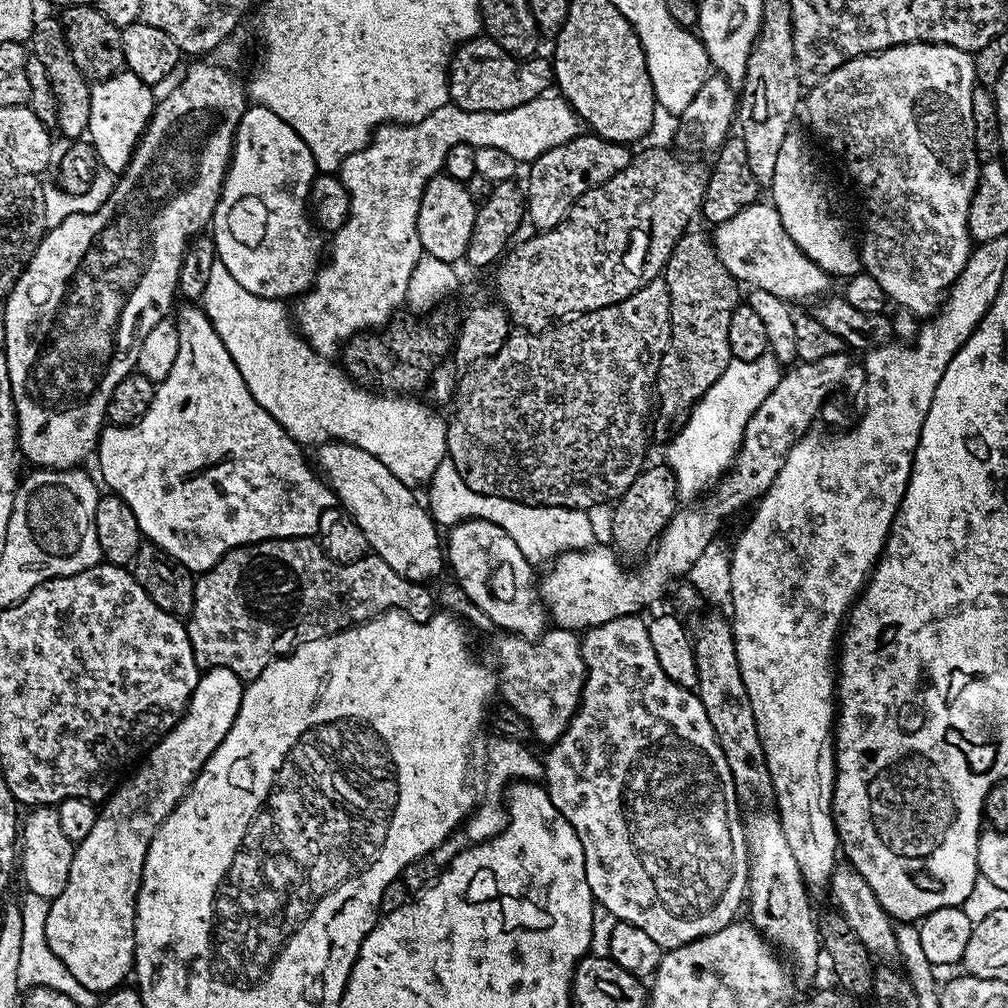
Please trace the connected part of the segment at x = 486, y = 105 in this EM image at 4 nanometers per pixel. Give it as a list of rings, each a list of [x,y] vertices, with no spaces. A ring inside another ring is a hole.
[[[479,36],[457,47],[449,63],[448,92],[451,103],[472,113],[516,109],[545,95],[555,76],[552,63],[542,56],[519,58],[508,54],[487,36]]]

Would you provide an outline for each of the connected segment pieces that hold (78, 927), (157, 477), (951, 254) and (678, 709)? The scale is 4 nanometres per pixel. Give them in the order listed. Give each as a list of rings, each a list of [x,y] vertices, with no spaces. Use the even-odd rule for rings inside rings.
[[[207,669],[183,718],[148,749],[135,771],[103,801],[94,830],[75,845],[66,890],[48,906],[46,942],[89,994],[107,994],[129,979],[136,950],[136,899],[148,847],[158,826],[178,807],[196,774],[226,738],[245,687],[234,670]]]
[[[184,302],[179,305],[180,320],[176,324],[178,330],[178,358],[174,358],[174,367],[164,380],[155,385],[156,393],[139,422],[123,426],[108,426],[101,431],[98,445],[100,456],[99,479],[109,484],[115,495],[122,497],[126,506],[134,510],[134,518],[138,518],[141,537],[145,541],[156,544],[175,563],[187,568],[193,574],[209,572],[232,548],[242,548],[245,544],[261,544],[263,540],[295,540],[297,536],[315,537],[320,531],[320,519],[327,508],[333,507],[334,493],[327,483],[318,475],[317,469],[308,465],[306,457],[300,453],[301,445],[293,440],[284,427],[269,414],[250,394],[243,374],[238,370],[230,350],[218,338],[210,318],[203,307],[196,302]]]
[[[899,44],[881,52],[870,52],[866,56],[855,56],[842,66],[838,66],[828,76],[821,76],[807,89],[802,108],[808,111],[808,124],[812,132],[836,156],[844,156],[844,168],[850,179],[856,183],[860,196],[864,199],[864,237],[859,237],[860,263],[866,271],[882,286],[885,297],[901,304],[908,312],[920,318],[928,318],[942,303],[942,297],[960,277],[966,266],[968,254],[974,247],[974,241],[968,234],[968,211],[970,202],[980,184],[981,161],[974,150],[974,114],[970,114],[970,94],[977,87],[976,68],[972,56],[949,44]]]
[[[639,615],[619,616],[610,622],[600,624],[597,628],[587,629],[583,633],[580,649],[584,659],[584,689],[580,695],[580,705],[576,708],[572,720],[555,744],[547,749],[548,757],[543,757],[543,783],[548,790],[550,802],[574,826],[578,842],[582,842],[582,854],[586,862],[586,880],[590,882],[592,899],[595,903],[606,906],[617,921],[633,924],[650,936],[661,949],[681,948],[713,932],[722,930],[727,924],[737,919],[736,911],[741,911],[748,890],[748,844],[744,840],[744,821],[742,808],[736,798],[736,787],[726,766],[726,754],[718,746],[714,726],[706,718],[706,710],[700,697],[691,687],[676,684],[662,670],[658,654],[650,642],[647,623]]]

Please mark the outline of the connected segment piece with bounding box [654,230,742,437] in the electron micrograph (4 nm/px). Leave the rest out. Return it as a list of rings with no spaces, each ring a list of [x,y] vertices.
[[[695,230],[685,232],[676,243],[664,267],[662,279],[666,282],[666,290],[670,290],[672,333],[656,371],[654,392],[658,400],[660,396],[660,417],[656,420],[656,432],[667,437],[677,421],[687,417],[692,407],[706,394],[706,390],[710,390],[710,386],[722,378],[726,366],[733,360],[730,354],[730,314],[734,314],[734,310],[742,303],[742,288],[730,270],[722,266],[722,258],[718,258],[715,243]]]

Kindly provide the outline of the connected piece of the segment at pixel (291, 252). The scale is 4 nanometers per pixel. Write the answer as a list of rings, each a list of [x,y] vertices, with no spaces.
[[[245,107],[244,117],[236,127],[232,162],[228,165],[228,174],[224,178],[210,225],[218,263],[230,270],[234,282],[238,282],[242,290],[250,290],[250,294],[260,296],[263,300],[288,302],[288,299],[291,301],[303,296],[315,282],[322,267],[322,253],[326,248],[325,237],[324,240],[320,237],[321,229],[310,215],[312,179],[316,175],[318,169],[314,154],[310,154],[310,146],[302,142],[300,135],[290,125],[282,122],[282,118],[278,118],[278,114],[269,108]]]

